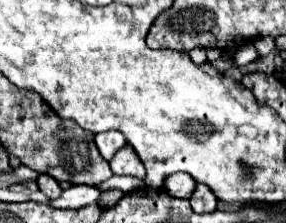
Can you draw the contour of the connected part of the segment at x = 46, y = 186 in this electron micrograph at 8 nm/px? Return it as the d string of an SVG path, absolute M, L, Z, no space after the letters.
M40 175L40 177L38 177L38 187L40 187L40 191L42 191L48 199L58 199L60 193L62 193L58 181L56 181L54 177L50 177L50 175Z

